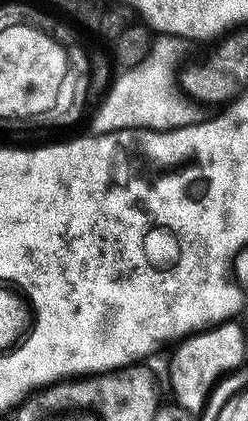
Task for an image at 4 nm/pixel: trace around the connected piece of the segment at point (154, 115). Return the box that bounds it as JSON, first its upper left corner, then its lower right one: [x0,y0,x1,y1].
[90,38,197,134]

